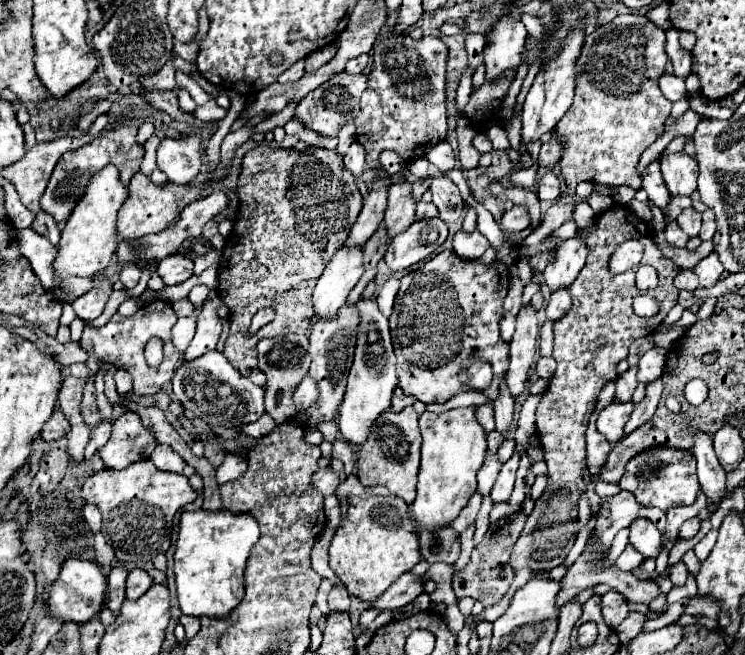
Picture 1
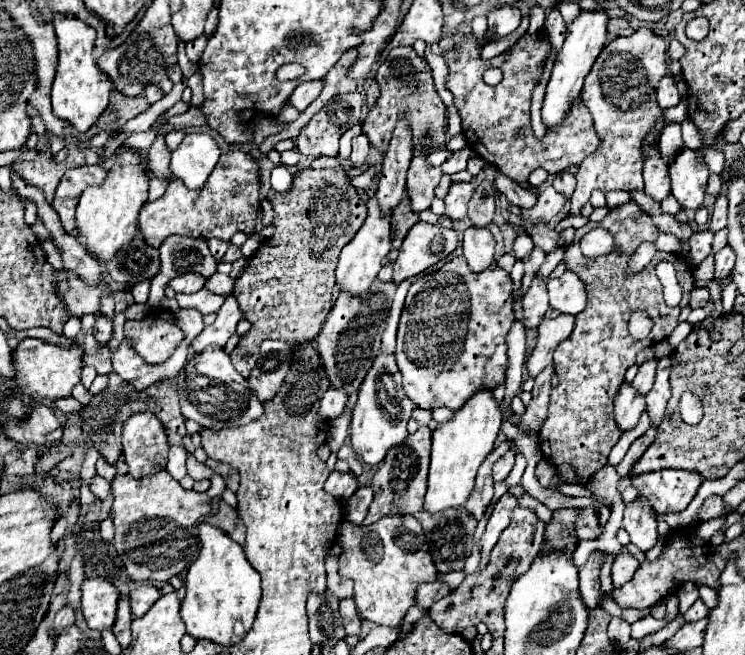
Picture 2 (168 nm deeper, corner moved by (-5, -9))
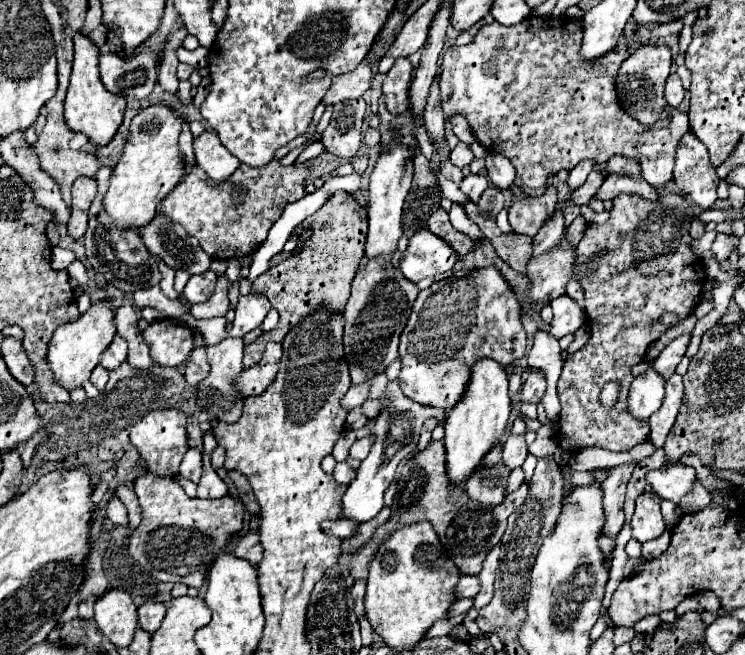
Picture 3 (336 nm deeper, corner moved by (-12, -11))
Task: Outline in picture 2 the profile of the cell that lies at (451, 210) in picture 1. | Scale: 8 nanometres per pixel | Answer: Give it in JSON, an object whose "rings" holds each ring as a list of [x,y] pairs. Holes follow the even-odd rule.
{"rings":[[[461,182],[451,186],[449,194],[445,196],[445,208],[451,220],[461,220],[467,216],[467,202],[471,200],[473,192],[475,192],[475,186],[471,182]]]}

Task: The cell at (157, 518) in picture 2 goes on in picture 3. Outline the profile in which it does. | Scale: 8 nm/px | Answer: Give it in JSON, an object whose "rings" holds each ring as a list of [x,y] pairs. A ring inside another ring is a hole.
{"rings":[[[150,472],[134,480],[134,492],[140,502],[142,522],[130,534],[130,556],[160,582],[184,582],[186,586],[200,588],[212,560],[224,550],[230,534],[242,528],[244,504],[230,496],[216,500],[190,498],[176,478],[160,478]]]}

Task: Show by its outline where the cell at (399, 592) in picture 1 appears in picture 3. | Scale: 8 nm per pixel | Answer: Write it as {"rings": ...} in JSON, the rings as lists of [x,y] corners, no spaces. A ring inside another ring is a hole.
{"rings":[[[460,576],[456,588],[454,588],[454,596],[456,598],[474,598],[476,590],[478,590],[478,578],[476,576]]]}

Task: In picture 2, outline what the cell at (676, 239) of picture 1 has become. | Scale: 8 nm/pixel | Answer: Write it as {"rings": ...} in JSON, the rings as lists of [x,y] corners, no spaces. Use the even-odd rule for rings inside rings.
{"rings":[[[699,230],[689,238],[689,256],[695,266],[699,266],[711,254],[711,242],[713,242],[711,230]]]}

